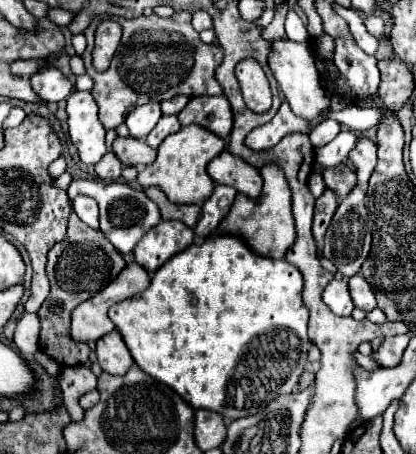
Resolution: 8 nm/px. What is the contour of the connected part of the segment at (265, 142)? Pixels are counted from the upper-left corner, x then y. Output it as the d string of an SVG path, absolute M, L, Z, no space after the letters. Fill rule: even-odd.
M283 101L277 115L267 125L261 125L261 127L257 127L255 131L251 131L247 135L245 145L253 151L267 151L267 149L275 147L287 133L305 133L305 135L309 135L313 131L313 127L315 127L315 123L309 125L309 121L301 121L301 117L297 117L289 109L289 103Z

